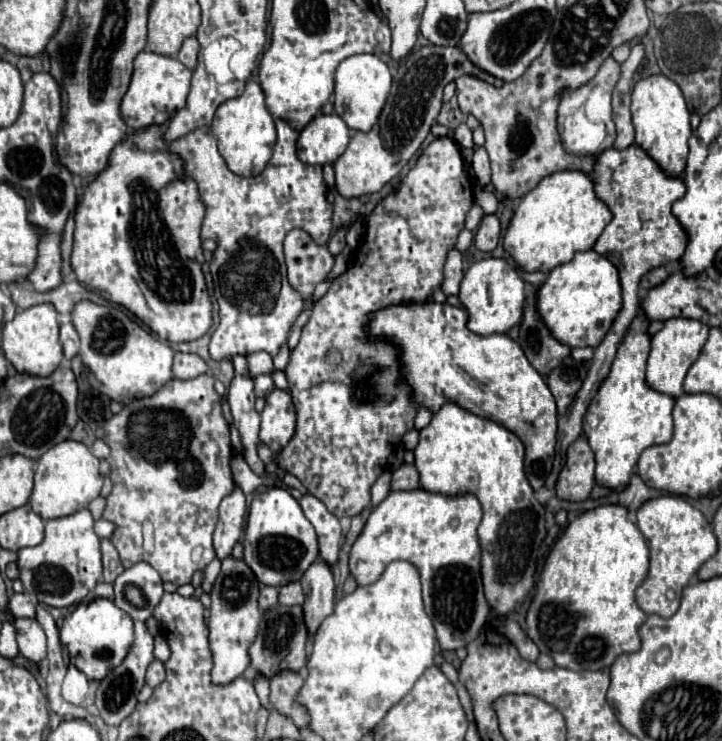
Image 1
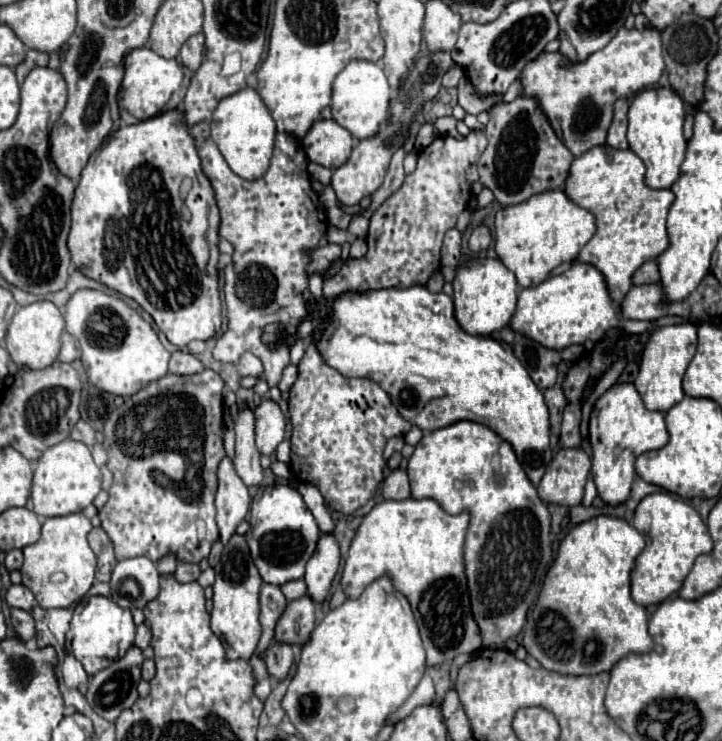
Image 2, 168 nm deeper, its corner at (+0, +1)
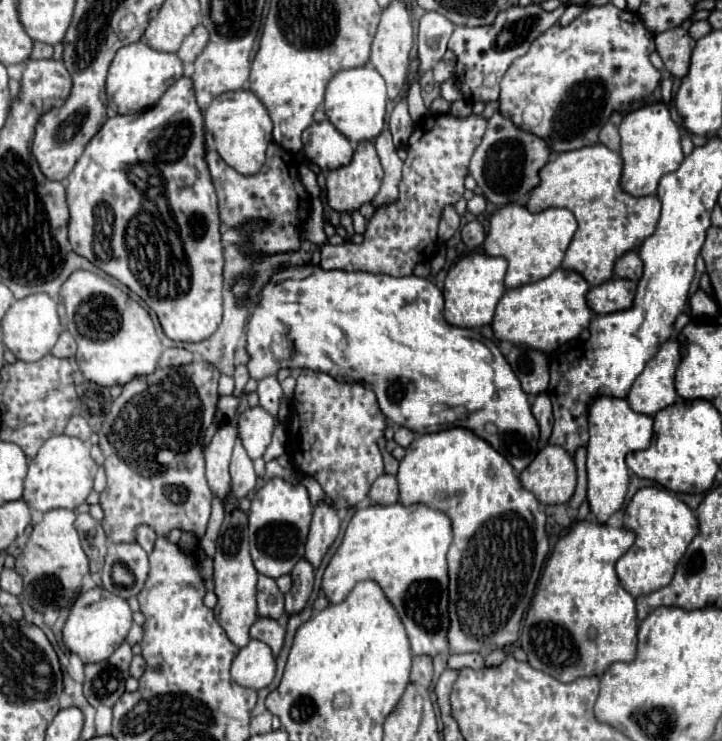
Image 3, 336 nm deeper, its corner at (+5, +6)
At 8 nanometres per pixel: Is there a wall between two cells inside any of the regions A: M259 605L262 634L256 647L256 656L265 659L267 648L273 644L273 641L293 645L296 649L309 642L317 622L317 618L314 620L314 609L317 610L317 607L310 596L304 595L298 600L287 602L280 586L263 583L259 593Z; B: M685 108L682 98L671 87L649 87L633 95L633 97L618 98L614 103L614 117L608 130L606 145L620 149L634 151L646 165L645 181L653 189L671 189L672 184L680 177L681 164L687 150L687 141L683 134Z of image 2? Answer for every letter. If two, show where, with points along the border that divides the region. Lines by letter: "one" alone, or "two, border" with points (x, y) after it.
A: two, border (287, 602), (275, 621), (274, 640)
B: two, border (629, 99), (626, 112), (628, 122), (626, 138), (629, 146)

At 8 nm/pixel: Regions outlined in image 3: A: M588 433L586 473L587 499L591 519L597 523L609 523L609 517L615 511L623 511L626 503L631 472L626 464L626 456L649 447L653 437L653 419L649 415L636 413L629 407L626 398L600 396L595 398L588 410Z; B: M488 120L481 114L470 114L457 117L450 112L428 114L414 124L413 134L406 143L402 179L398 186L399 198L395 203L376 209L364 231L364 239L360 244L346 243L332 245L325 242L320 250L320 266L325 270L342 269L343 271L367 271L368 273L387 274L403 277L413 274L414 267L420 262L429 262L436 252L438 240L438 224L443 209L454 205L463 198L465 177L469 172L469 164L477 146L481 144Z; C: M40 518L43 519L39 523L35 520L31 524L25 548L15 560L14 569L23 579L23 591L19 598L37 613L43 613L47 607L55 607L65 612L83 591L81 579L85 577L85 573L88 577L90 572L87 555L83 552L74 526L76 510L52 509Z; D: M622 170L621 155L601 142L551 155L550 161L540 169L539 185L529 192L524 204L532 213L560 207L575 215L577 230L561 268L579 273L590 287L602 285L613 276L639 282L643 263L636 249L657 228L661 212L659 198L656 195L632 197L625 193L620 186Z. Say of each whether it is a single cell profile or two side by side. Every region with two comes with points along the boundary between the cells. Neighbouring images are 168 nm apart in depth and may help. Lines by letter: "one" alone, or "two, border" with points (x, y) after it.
A: one
B: one
C: one
D: two, border (636, 250), (625, 252), (614, 263), (612, 268), (614, 275)

